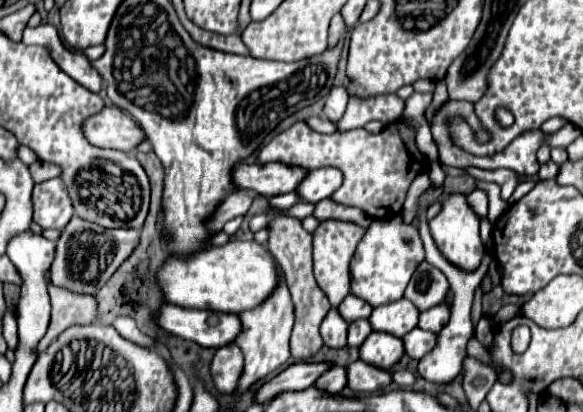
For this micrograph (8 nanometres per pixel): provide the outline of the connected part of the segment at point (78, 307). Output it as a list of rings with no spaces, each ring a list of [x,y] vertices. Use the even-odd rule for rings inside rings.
[[[49,285],[51,299],[51,319],[45,337],[37,343],[37,353],[45,351],[53,339],[59,337],[71,325],[93,325],[97,319],[97,295],[75,295],[73,291],[65,291],[65,287]]]

